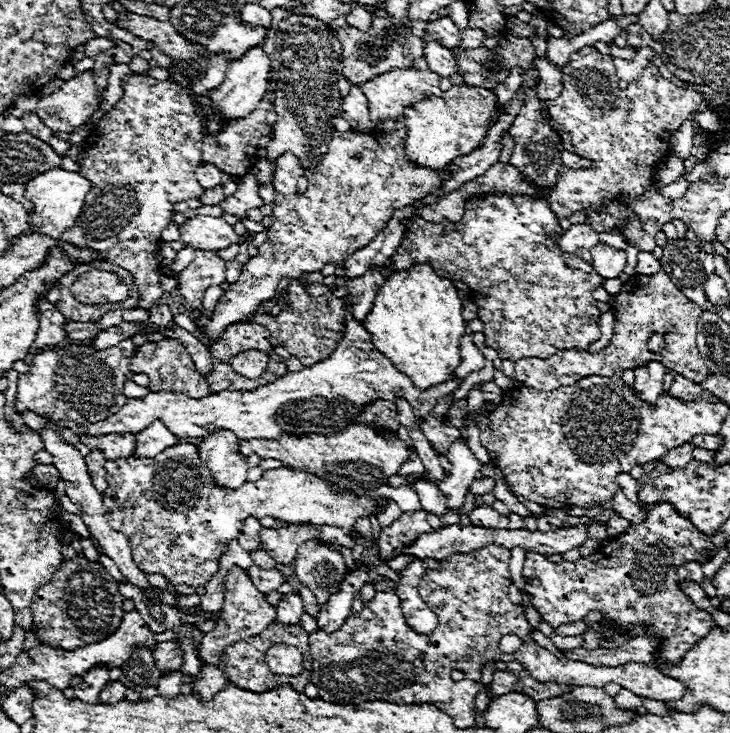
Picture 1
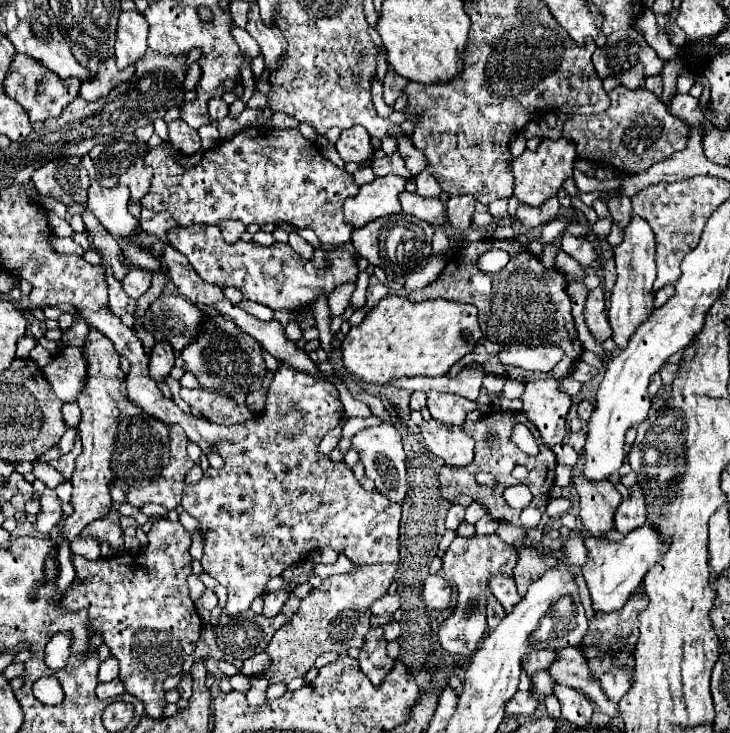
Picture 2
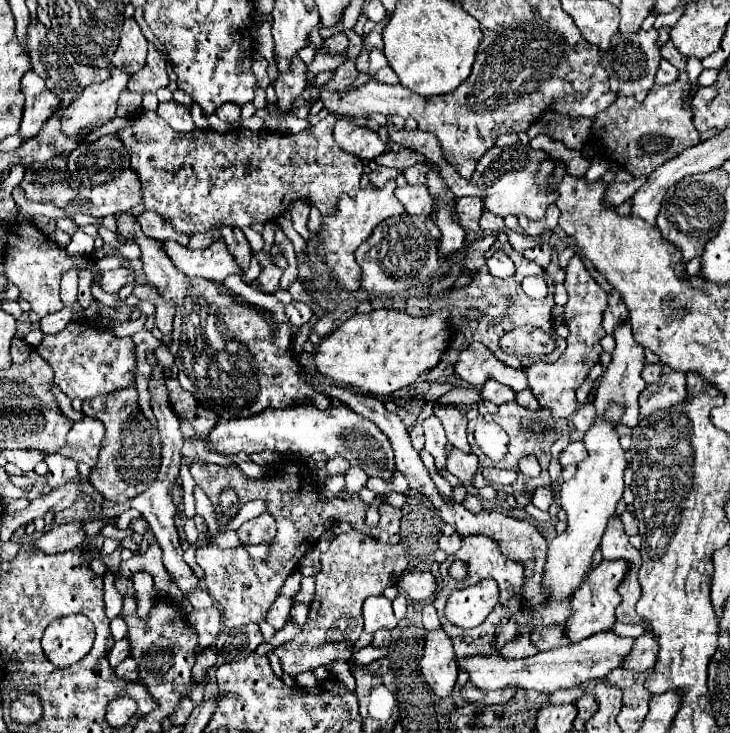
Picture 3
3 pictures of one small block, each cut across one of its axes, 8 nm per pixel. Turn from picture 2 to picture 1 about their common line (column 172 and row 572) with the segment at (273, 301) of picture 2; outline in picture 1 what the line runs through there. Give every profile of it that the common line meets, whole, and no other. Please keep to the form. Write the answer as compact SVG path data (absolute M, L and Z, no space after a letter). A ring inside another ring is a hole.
M232 568L230 576L224 582L224 606L222 606L222 612L220 612L220 622L218 622L218 626L214 630L204 634L202 644L200 644L200 658L206 664L218 666L220 656L226 650L226 646L232 646L238 640L246 640L250 636L262 634L274 622L274 618L276 618L274 606L268 604L266 596L252 584L246 570Z

